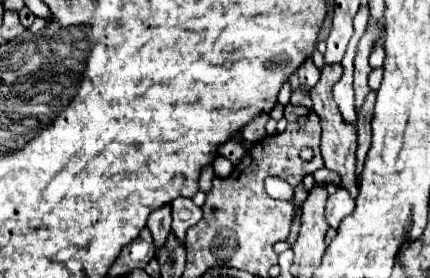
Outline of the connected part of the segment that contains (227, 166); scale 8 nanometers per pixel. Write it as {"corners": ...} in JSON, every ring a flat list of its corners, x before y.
{"corners":[[219,155,213,161,213,169,215,169,215,175,229,175,233,171,233,163,227,157]]}

